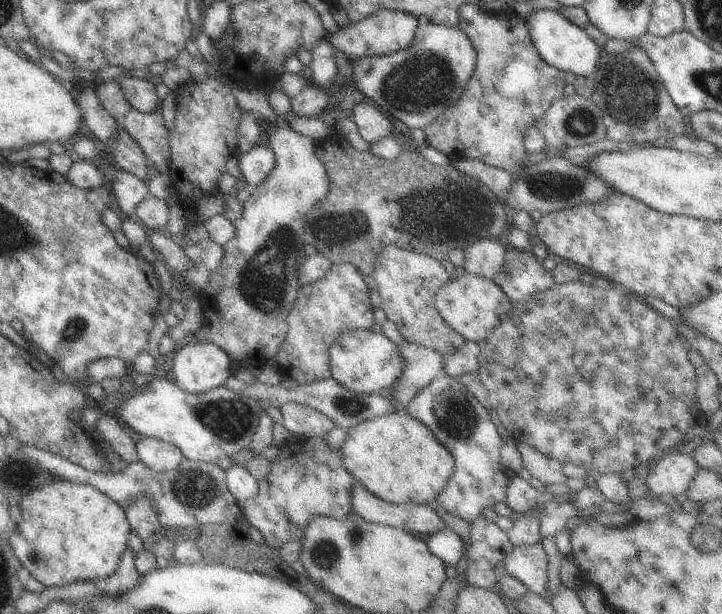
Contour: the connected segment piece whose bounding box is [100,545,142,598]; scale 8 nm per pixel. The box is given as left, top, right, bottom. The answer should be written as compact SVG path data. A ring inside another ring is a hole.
M128 545L119 562L116 572L113 572L107 579L100 583L103 590L118 598L122 592L130 592L130 588L136 588L142 576L135 567L136 552Z

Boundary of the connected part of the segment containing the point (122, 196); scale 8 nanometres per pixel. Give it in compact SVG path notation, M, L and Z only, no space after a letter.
M119 167L112 190L118 208L129 218L134 218L136 206L149 195L147 183Z

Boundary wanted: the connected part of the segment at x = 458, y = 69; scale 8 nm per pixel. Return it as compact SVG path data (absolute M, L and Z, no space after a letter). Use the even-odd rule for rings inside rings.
M428 22L418 25L412 44L404 50L382 54L382 56L362 56L362 58L352 58L352 60L346 58L346 62L352 70L352 75L348 77L360 90L359 92L365 94L367 101L378 104L382 112L392 114L408 128L424 129L430 126L442 112L453 108L460 100L475 69L476 50L469 36L458 26Z

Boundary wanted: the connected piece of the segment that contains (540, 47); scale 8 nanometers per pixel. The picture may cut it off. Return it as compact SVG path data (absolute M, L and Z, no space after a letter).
M538 9L526 18L526 28L530 30L530 40L546 64L555 69L572 72L576 77L593 77L598 68L600 50L596 42L579 26L572 24L560 12L552 9Z

